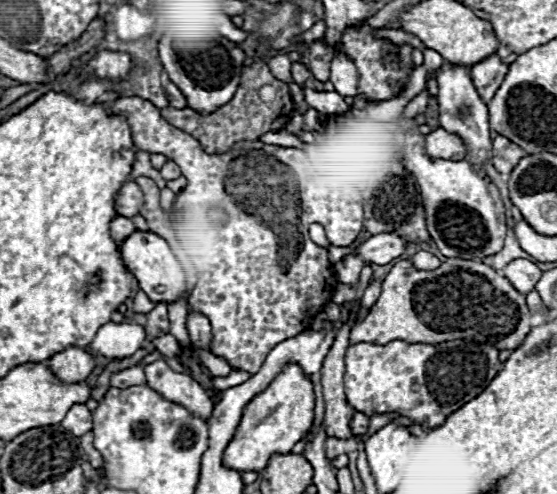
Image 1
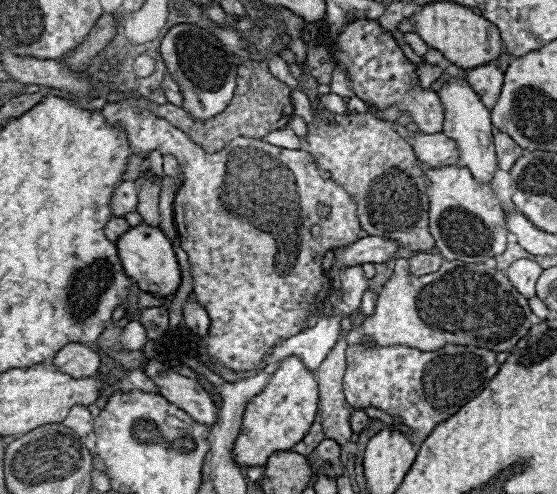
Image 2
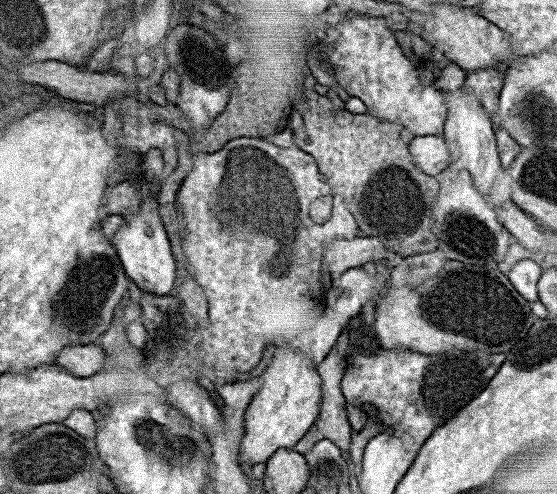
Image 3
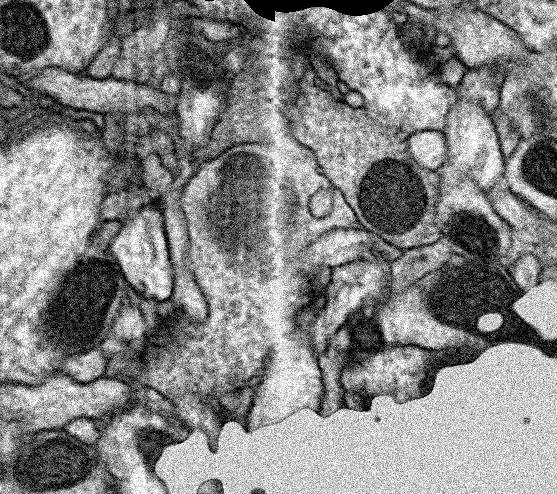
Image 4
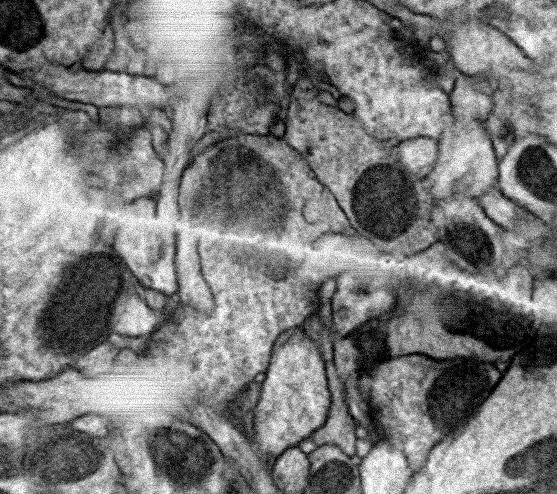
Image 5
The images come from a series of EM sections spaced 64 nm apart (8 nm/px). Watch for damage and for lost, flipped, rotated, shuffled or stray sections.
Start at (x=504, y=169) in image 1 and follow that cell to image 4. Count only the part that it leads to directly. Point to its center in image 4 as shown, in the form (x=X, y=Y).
(x=510, y=137)

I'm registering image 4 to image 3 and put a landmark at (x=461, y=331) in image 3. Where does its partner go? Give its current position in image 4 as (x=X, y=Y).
(x=461, y=324)

